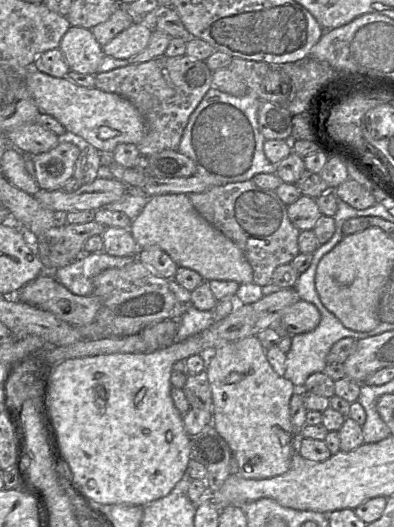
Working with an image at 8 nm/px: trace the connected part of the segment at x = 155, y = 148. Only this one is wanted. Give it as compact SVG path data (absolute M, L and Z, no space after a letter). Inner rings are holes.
M161 55L142 63L128 64L95 75L95 88L129 100L140 113L145 134L136 145L143 155L178 150L189 117L212 86L212 71L205 61L187 55Z

